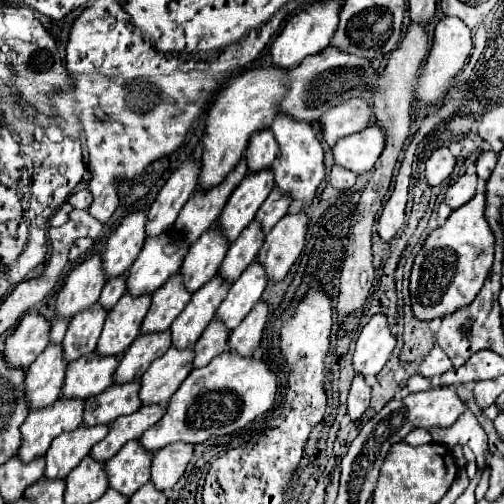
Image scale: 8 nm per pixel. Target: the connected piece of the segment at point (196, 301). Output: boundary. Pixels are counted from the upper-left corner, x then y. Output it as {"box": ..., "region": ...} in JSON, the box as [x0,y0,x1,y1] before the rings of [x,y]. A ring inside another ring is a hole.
{"box":[170,279,230,349],"region":[[[210,279],[202,289],[198,289],[186,309],[176,317],[174,325],[170,327],[172,333],[172,347],[188,349],[198,341],[210,319],[214,319],[216,309],[224,301],[230,285],[222,279]]]}

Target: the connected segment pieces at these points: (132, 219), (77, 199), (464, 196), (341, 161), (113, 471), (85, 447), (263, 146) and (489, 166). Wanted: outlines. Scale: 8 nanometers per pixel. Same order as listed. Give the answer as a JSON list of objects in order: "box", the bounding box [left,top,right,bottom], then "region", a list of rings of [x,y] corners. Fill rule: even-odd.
[{"box":[102,211,146,277],"region":[[[138,211],[128,215],[120,227],[108,237],[102,253],[102,271],[106,277],[120,277],[130,267],[130,261],[138,257],[146,241],[146,213]]]},{"box":[68,189,92,209],"region":[[[80,189],[80,191],[76,191],[76,193],[68,199],[68,203],[70,203],[74,209],[88,209],[90,203],[92,203],[92,193],[90,193],[88,189]]]},{"box":[444,173,476,209],"region":[[[466,173],[462,175],[448,191],[446,191],[446,197],[444,201],[452,207],[452,209],[458,209],[462,207],[464,203],[468,203],[476,193],[476,173]]]},{"box":[332,127,384,175],"region":[[[366,127],[360,133],[342,137],[342,141],[338,141],[332,147],[334,163],[356,175],[366,173],[374,167],[376,159],[380,157],[382,145],[384,145],[382,129]]]},{"box":[104,441,152,497],"region":[[[138,441],[126,443],[104,465],[108,485],[124,497],[132,497],[144,483],[150,481],[150,457],[152,455],[144,451]]]},{"box":[46,425,108,479],"region":[[[108,425],[98,429],[82,429],[58,435],[46,453],[46,479],[66,479],[66,475],[90,453],[90,449],[106,437]]]},{"box":[244,129,278,173],"region":[[[270,129],[256,133],[254,137],[250,137],[250,143],[244,153],[248,171],[258,173],[262,169],[270,169],[276,155],[278,155],[278,143],[274,141],[274,135],[270,133]]]},{"box":[476,151,498,181],"region":[[[482,151],[480,157],[476,159],[476,173],[482,181],[486,181],[492,173],[492,169],[496,167],[496,161],[498,161],[498,155],[494,151]]]}]

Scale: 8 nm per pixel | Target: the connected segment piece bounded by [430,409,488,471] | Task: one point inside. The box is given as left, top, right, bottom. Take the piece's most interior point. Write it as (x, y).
(467, 431)

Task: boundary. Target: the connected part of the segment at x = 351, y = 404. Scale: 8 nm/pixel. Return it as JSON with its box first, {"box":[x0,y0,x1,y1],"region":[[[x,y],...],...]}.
{"box":[348,375,370,419],"region":[[[356,375],[350,387],[350,395],[348,395],[348,415],[352,419],[360,419],[364,411],[368,409],[368,403],[370,403],[370,387],[364,375]]]}

